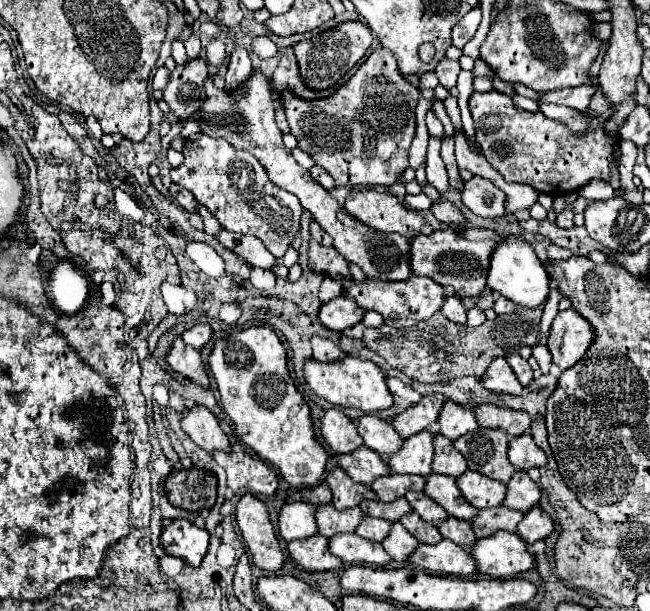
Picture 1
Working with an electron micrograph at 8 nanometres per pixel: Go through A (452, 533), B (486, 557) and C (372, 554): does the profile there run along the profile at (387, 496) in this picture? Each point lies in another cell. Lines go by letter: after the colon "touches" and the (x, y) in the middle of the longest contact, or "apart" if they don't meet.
A: apart
B: apart
C: apart

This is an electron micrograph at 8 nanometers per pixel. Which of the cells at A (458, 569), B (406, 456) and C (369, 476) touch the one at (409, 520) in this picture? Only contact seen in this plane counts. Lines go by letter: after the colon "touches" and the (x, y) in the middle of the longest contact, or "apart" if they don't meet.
A: touches (431, 544)
B: apart
C: apart

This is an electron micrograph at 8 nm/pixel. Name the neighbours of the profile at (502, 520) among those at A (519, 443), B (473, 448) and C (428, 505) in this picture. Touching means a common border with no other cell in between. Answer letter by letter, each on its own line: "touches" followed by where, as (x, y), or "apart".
A: apart
B: apart
C: apart

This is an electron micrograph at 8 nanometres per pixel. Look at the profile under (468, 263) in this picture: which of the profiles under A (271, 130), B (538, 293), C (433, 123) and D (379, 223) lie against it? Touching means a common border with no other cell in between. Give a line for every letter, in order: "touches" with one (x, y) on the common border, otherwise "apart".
A: touches (409, 257)
B: touches (487, 263)
C: apart
D: touches (421, 234)

